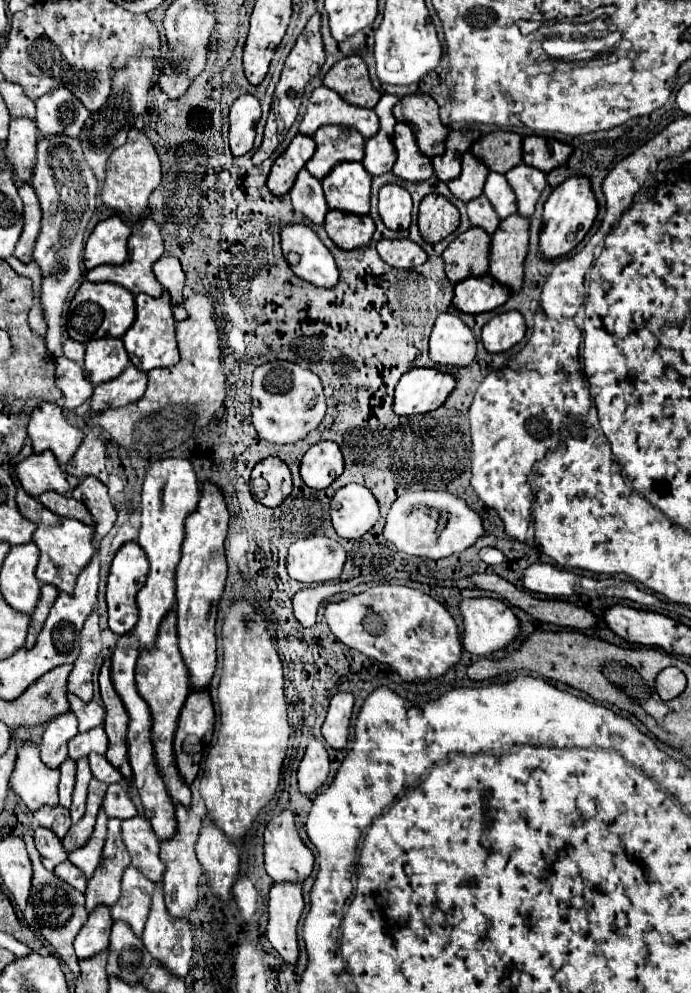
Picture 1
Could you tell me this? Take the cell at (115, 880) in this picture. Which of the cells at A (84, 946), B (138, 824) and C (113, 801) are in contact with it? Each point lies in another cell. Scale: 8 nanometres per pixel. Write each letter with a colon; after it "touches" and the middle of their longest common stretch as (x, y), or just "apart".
A: touches (100, 904)
B: touches (124, 844)
C: touches (115, 818)

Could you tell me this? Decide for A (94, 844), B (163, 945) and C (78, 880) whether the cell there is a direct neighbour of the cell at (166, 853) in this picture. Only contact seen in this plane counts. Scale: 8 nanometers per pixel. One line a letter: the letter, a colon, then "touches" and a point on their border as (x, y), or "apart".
A: apart
B: touches (167, 909)
C: apart

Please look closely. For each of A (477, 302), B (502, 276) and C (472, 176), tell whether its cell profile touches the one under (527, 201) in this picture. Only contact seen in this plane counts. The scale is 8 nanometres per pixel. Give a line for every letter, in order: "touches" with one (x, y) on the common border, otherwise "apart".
A: apart
B: touches (521, 215)
C: apart

